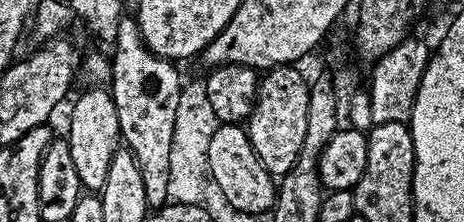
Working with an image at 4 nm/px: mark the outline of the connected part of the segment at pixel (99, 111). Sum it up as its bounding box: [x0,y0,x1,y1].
[65,88,121,191]

